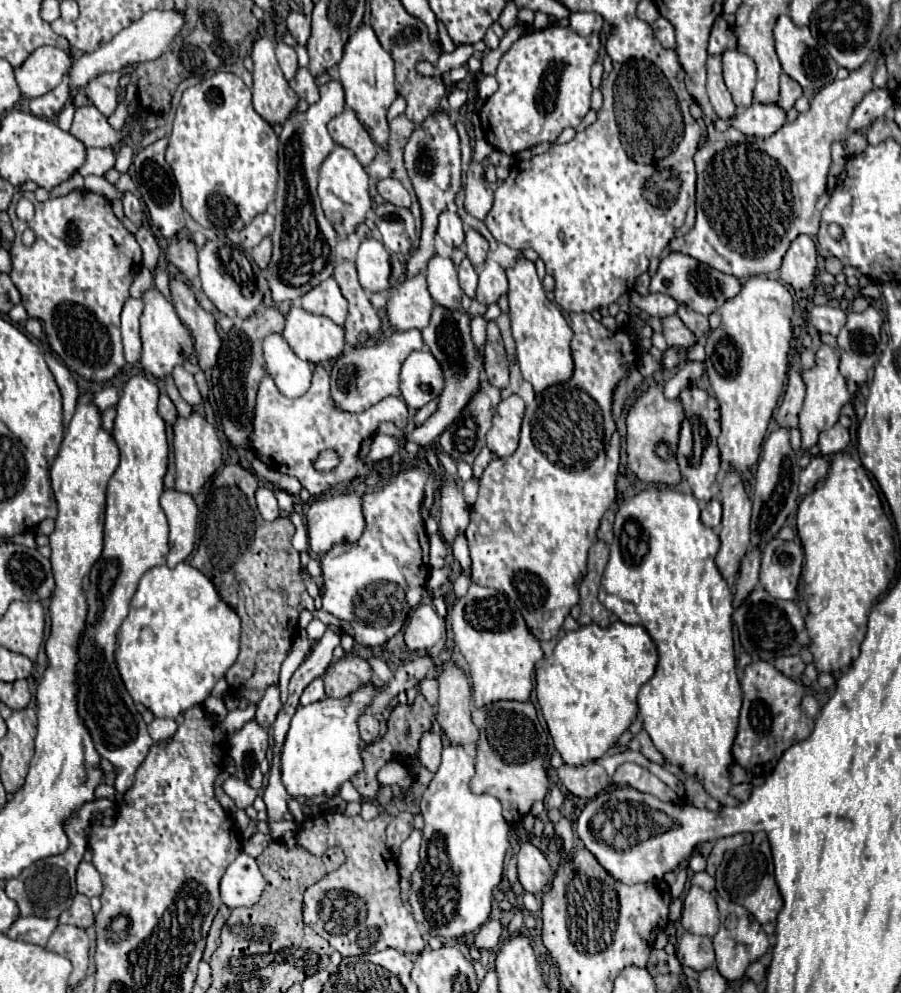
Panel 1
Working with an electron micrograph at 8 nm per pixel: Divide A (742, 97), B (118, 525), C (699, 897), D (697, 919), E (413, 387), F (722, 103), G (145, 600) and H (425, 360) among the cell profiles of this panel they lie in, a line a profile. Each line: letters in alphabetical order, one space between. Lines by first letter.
A
B
C D
E H
F
G

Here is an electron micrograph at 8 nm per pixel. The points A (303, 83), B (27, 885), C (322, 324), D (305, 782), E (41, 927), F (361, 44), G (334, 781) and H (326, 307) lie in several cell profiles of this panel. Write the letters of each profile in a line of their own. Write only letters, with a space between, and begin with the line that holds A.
A
B
C
D G
E
F
H

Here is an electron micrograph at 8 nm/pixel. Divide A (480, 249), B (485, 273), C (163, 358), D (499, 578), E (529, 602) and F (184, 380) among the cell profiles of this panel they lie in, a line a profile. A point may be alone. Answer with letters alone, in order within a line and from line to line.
A
B
C
D E
F

